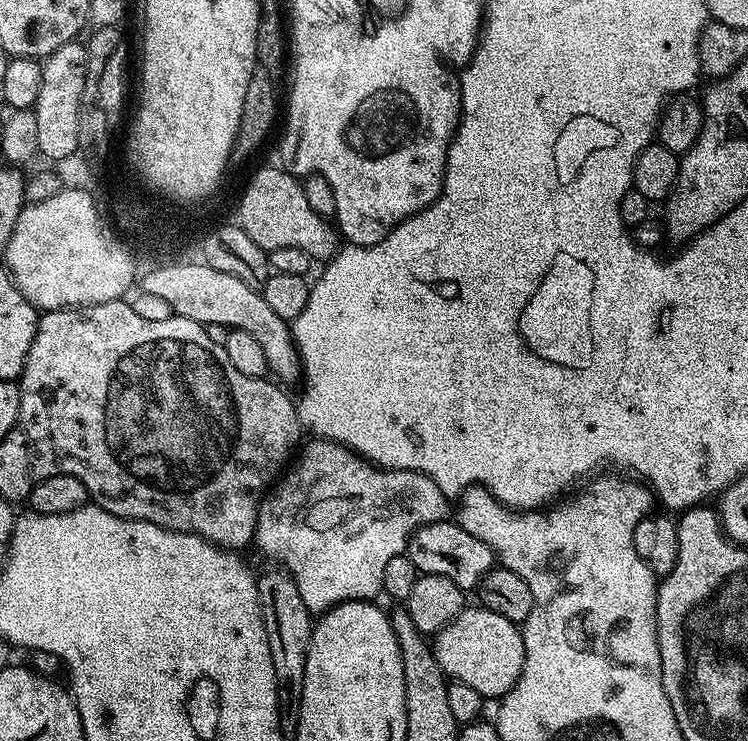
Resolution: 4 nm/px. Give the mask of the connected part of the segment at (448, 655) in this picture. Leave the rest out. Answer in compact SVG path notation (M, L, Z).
M465 606L434 636L436 661L449 681L466 682L485 698L503 698L518 682L524 661L524 633L510 618L483 606Z

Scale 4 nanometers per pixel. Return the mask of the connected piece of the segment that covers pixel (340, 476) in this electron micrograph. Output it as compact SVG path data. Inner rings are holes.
M312 438L309 441L261 500L254 548L291 574L309 612L323 614L348 600L375 601L376 595L379 597L384 591L382 573L390 558L405 555L408 540L418 529L445 519L446 498L438 490L436 481L426 474L394 470L391 466L377 468L371 460L332 440Z

